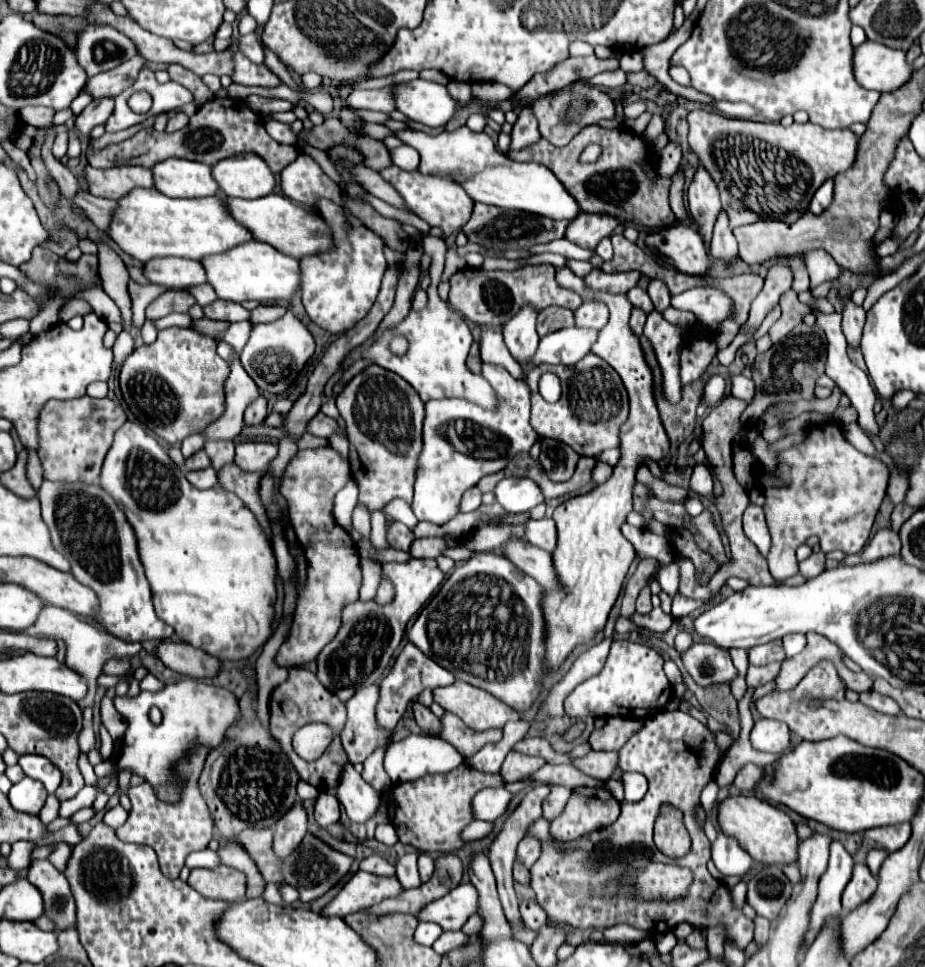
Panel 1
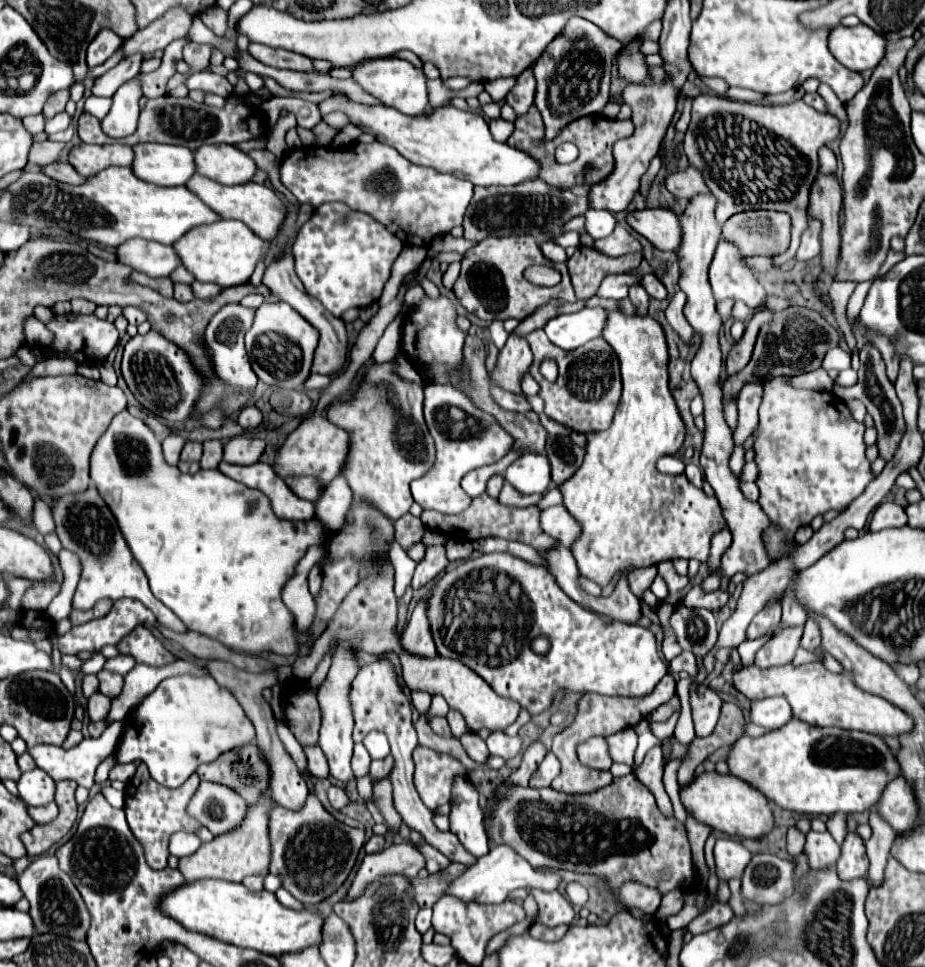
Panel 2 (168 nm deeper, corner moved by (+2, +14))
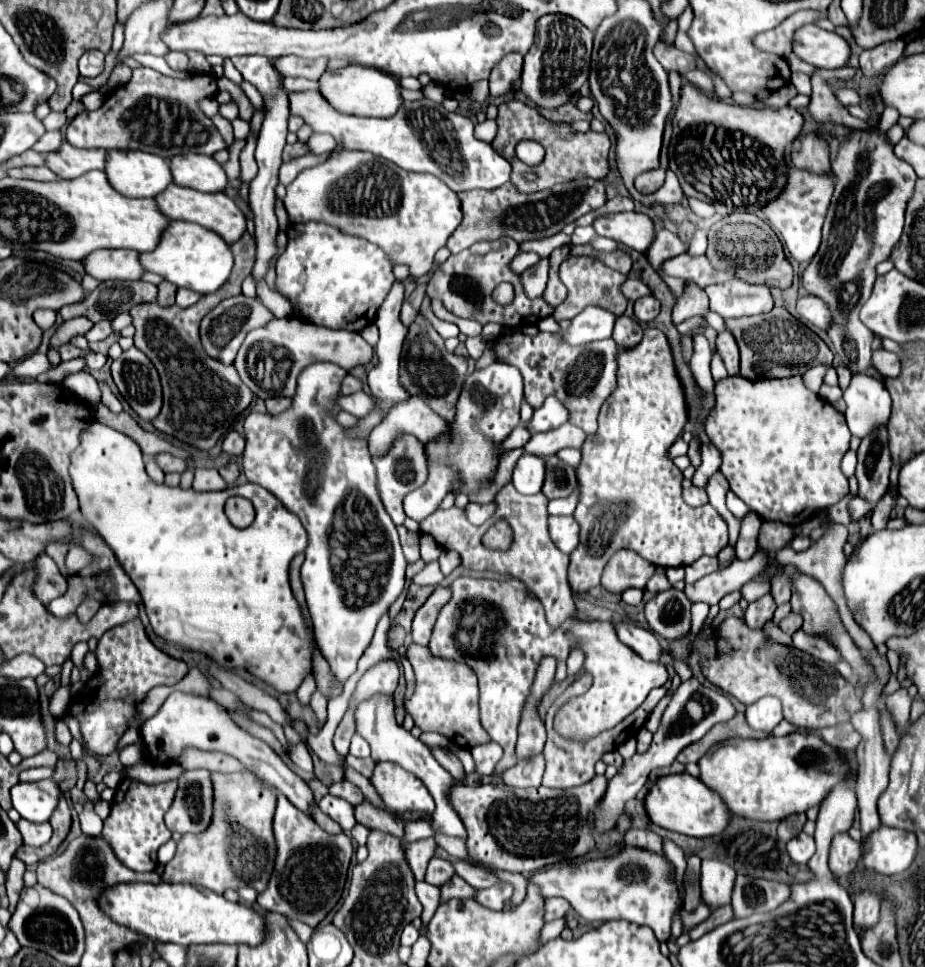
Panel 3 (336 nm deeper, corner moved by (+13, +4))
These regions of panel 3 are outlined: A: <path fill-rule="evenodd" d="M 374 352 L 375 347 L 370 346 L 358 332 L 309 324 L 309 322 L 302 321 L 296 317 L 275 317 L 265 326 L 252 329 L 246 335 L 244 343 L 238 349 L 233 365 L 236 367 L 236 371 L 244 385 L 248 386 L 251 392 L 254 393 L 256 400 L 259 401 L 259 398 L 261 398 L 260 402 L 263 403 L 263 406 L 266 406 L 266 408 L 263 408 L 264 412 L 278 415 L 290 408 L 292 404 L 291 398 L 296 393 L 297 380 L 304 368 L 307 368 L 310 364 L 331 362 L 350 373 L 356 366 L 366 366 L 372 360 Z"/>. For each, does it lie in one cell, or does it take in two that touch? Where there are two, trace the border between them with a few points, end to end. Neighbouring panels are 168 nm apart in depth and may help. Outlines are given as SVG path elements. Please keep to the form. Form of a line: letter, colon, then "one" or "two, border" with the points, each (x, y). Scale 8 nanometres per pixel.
A: two, border (290, 398), (288, 396), (272, 396), (262, 402)

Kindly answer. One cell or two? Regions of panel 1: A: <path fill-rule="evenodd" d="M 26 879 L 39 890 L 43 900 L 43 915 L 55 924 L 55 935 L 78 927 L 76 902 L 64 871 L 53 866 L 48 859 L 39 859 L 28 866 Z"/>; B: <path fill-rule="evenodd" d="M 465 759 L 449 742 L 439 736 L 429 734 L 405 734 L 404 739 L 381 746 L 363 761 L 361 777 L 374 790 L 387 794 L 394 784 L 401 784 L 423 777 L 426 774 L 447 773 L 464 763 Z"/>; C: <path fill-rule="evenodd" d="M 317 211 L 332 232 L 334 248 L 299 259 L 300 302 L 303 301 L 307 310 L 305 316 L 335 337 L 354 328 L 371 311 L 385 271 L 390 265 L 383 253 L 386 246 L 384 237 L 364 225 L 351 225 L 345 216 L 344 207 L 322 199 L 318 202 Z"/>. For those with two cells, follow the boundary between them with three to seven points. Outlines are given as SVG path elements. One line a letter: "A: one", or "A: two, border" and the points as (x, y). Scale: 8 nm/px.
A: one
B: two, border (387, 746), (384, 749), (382, 768), (393, 784)
C: one

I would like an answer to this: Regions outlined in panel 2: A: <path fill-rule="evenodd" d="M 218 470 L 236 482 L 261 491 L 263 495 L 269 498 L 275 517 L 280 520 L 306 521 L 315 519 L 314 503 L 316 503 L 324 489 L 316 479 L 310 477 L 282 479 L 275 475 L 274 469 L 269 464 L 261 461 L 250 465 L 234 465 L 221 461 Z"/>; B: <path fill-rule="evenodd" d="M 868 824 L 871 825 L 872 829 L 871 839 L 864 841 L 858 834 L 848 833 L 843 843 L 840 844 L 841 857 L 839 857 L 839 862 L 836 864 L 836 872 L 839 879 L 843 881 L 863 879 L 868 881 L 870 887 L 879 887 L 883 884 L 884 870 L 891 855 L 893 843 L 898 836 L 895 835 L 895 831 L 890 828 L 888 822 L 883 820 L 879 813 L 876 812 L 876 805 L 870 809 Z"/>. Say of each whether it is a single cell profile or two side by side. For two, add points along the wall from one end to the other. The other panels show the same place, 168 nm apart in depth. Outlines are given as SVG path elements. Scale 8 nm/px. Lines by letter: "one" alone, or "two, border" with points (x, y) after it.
A: two, border (284, 479), (286, 484), (297, 495), (313, 503)
B: two, border (865, 841), (865, 852), (869, 863), (867, 869), (868, 880)

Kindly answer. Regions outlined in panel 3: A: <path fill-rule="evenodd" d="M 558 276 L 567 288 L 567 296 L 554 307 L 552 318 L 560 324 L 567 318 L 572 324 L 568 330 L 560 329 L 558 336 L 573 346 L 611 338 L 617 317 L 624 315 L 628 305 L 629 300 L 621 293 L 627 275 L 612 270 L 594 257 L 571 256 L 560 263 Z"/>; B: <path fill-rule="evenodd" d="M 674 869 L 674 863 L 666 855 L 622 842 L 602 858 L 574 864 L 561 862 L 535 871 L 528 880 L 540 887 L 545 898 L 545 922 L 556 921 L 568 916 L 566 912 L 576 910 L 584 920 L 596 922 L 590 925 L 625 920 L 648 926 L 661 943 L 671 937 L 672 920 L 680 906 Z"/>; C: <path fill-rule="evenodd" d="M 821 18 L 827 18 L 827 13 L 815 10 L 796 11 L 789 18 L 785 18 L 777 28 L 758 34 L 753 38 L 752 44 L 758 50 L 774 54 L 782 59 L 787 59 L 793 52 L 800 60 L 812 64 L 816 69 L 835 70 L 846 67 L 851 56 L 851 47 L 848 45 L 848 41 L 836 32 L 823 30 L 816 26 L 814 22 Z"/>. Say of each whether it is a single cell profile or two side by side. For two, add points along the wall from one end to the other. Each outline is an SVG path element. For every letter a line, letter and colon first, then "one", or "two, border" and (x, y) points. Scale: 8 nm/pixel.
A: two, border (617, 316), (609, 309), (591, 304), (586, 305), (574, 317), (568, 320)
B: two, border (545, 899), (555, 895), (561, 896), (569, 903), (571, 909)
C: two, border (813, 23), (803, 24), (792, 34), (793, 51)

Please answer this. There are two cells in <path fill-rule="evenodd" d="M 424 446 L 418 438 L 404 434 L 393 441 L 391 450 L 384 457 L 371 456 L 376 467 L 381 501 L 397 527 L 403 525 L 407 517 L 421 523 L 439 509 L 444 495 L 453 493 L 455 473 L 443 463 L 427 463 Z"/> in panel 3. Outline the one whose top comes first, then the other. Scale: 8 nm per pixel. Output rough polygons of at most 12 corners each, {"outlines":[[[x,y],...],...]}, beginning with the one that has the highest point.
{"outlines":[[[399,435],[384,457],[371,456],[377,490],[398,527],[403,500],[426,482],[424,443]],[[429,465],[426,482],[403,500],[406,516],[421,523],[453,493],[455,473]]]}

